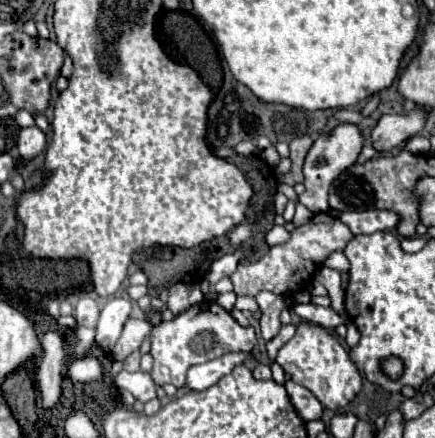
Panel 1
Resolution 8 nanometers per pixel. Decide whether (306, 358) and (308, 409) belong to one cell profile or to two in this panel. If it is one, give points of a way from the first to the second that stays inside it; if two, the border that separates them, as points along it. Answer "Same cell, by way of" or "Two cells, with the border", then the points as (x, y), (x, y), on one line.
Two cells, with the border (287, 378), (310, 390), (318, 398), (323, 409), (327, 411)

